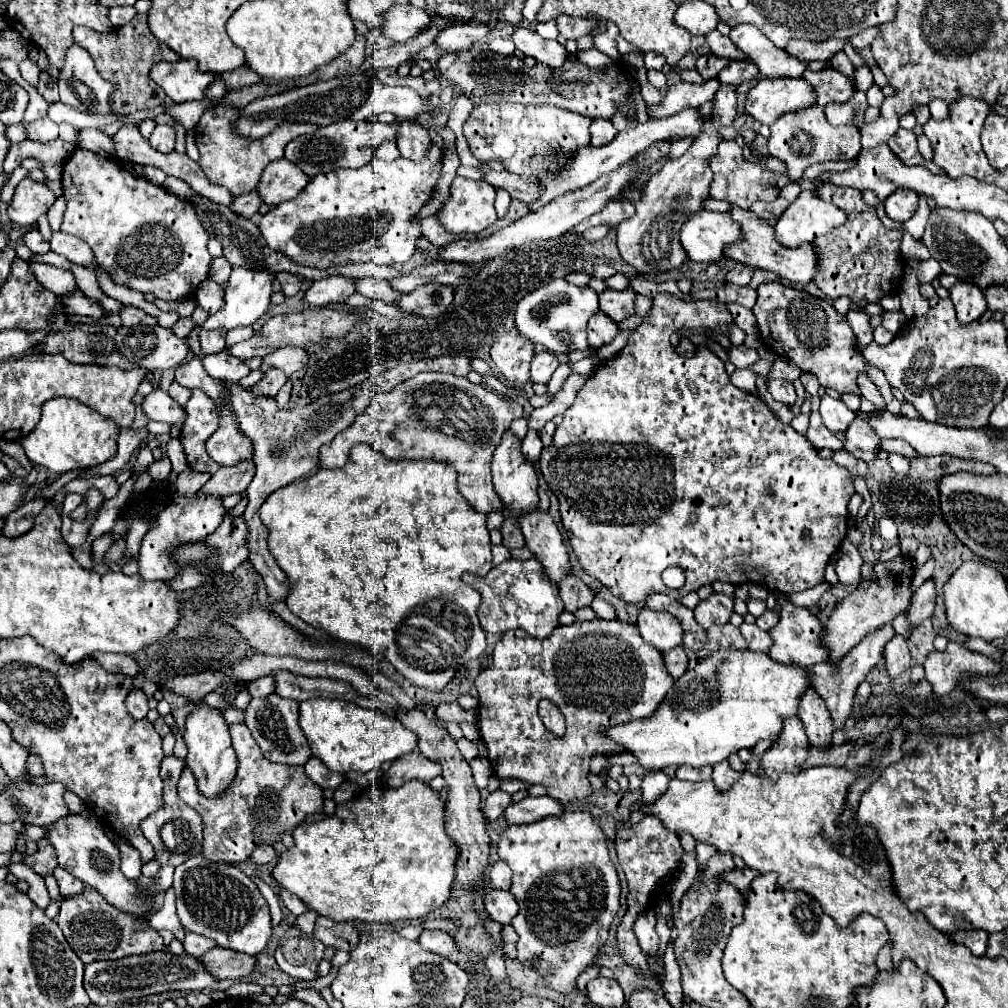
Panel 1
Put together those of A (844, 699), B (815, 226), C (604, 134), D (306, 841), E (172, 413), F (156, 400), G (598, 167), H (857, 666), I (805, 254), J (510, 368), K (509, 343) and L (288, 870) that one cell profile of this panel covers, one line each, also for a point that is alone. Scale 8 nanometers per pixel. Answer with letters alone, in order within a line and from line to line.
A H
B
C
D L
E F
G
I
J K

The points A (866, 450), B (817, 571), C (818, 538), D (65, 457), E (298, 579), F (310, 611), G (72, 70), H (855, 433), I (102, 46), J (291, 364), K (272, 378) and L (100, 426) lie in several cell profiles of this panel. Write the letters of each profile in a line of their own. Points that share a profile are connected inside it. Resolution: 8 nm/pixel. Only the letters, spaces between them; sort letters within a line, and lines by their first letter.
A H
B C
D L
E F
G
I
J
K

